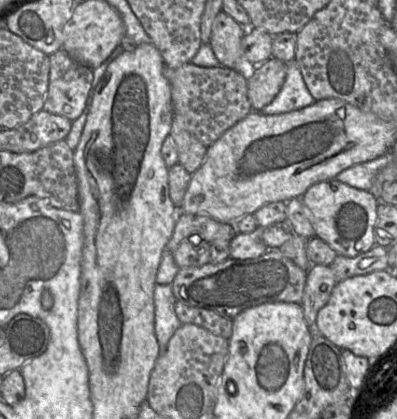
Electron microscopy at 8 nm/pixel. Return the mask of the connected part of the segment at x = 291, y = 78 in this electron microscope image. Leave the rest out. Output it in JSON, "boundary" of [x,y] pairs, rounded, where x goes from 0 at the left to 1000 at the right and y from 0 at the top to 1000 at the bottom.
{"boundary":[[[748,150],[723,153],[723,177],[705,220],[680,248],[657,263],[657,270],[668,274],[723,270],[796,243],[766,196]]]}

